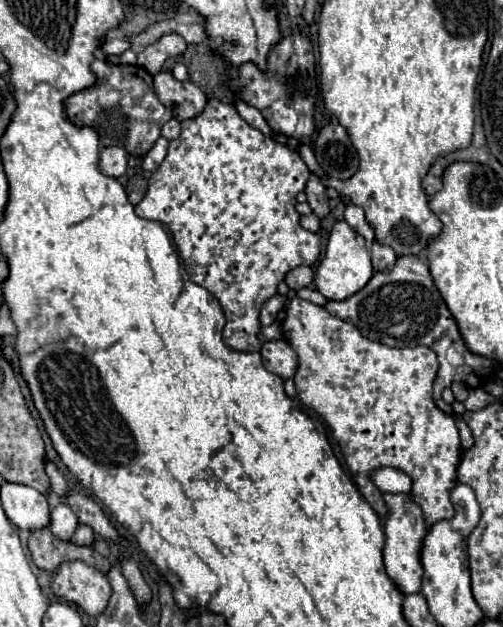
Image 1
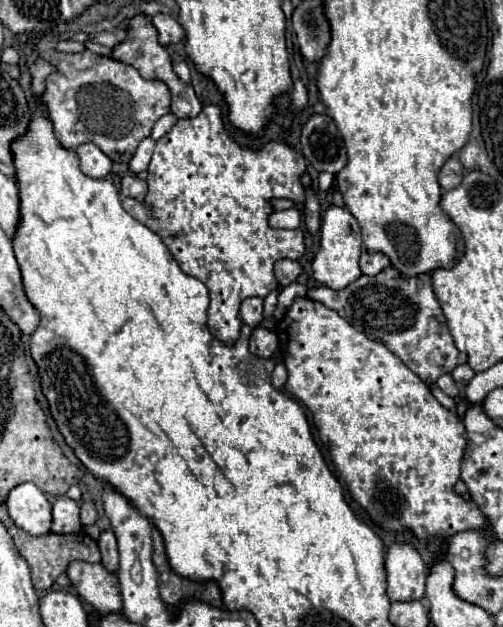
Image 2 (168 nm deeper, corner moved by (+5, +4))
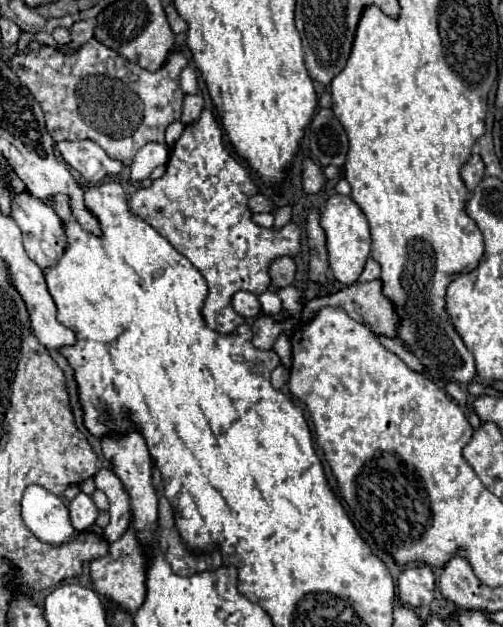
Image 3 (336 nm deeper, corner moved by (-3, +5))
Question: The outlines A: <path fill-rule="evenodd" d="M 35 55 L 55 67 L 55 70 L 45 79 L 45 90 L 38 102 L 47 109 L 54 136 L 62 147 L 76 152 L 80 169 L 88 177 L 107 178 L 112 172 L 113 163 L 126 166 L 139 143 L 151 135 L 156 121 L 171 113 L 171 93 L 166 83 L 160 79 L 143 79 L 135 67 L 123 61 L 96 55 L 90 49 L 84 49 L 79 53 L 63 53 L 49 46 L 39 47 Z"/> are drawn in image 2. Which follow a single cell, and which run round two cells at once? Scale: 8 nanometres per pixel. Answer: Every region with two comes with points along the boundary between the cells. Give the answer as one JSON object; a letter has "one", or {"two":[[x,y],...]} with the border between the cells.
{"A":{"two":[[72,149],[78,144],[93,142],[113,162]]}}

